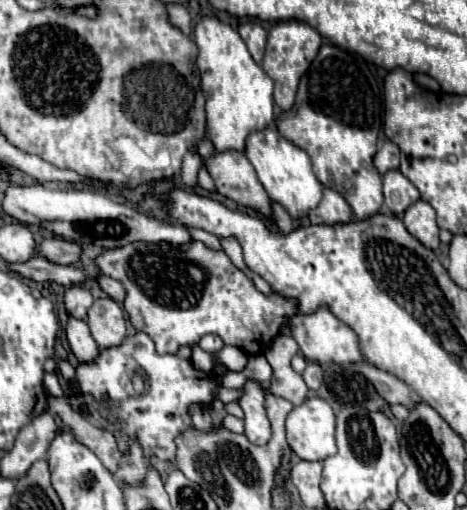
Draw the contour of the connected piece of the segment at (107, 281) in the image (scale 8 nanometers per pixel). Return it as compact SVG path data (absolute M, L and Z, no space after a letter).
M98 278L98 282L100 282L102 290L104 290L110 298L114 298L116 302L124 302L124 298L126 298L126 288L122 286L122 282L112 280L112 278Z

